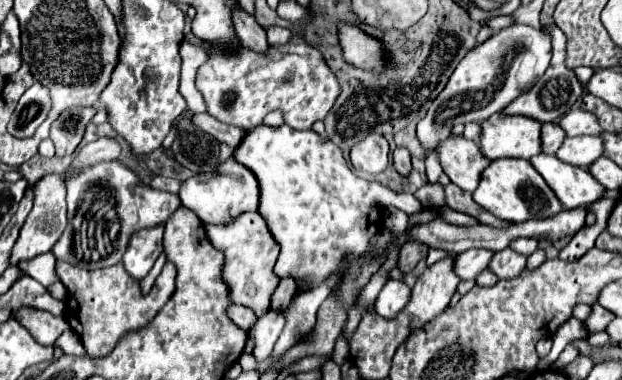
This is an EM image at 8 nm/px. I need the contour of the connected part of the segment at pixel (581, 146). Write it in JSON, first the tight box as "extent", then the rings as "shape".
{"extent":[556,136,602,168],"shape":[[[584,136],[584,138],[566,138],[562,142],[562,146],[556,152],[556,158],[572,164],[572,166],[580,166],[586,168],[590,166],[594,160],[598,160],[602,156],[602,138],[600,136]]]}

